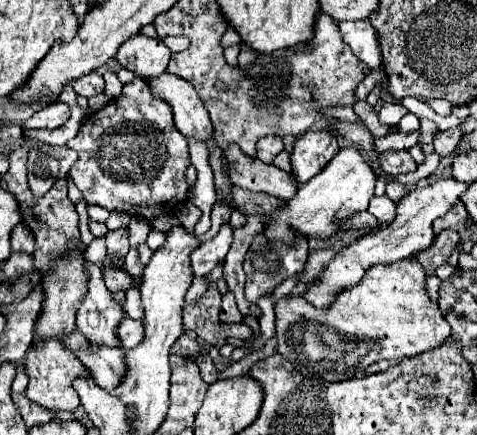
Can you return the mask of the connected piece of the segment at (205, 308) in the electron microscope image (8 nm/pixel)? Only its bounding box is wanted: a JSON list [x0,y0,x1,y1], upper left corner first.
[183,283,251,345]

